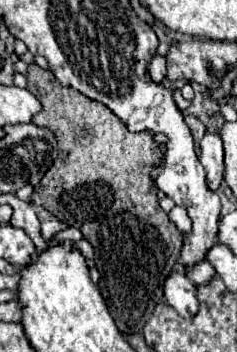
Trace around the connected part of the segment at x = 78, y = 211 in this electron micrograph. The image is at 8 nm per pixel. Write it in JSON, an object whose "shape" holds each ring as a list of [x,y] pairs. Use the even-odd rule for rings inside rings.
{"shape":[[[29,64],[27,70],[29,90],[39,98],[41,112],[31,120],[37,126],[49,128],[59,144],[59,158],[51,164],[47,174],[41,178],[41,186],[33,190],[33,202],[49,210],[61,222],[77,226],[81,234],[91,242],[95,250],[95,266],[101,272],[99,290],[103,300],[123,334],[137,334],[143,330],[153,308],[163,300],[163,282],[173,270],[183,246],[183,234],[169,222],[167,212],[161,214],[157,200],[157,186],[149,178],[151,168],[161,160],[161,150],[157,148],[151,132],[131,134],[127,126],[107,106],[95,102],[77,90],[65,88],[57,78],[37,64]]]}

